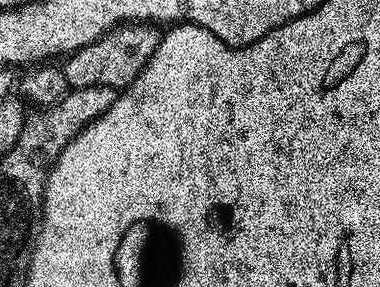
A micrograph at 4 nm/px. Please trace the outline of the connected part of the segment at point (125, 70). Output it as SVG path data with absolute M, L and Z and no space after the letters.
M129 22L118 28L111 28L100 40L79 48L63 61L64 77L69 89L86 86L110 86L123 90L138 78L138 74L150 62L154 50L160 45L162 32L148 22Z

